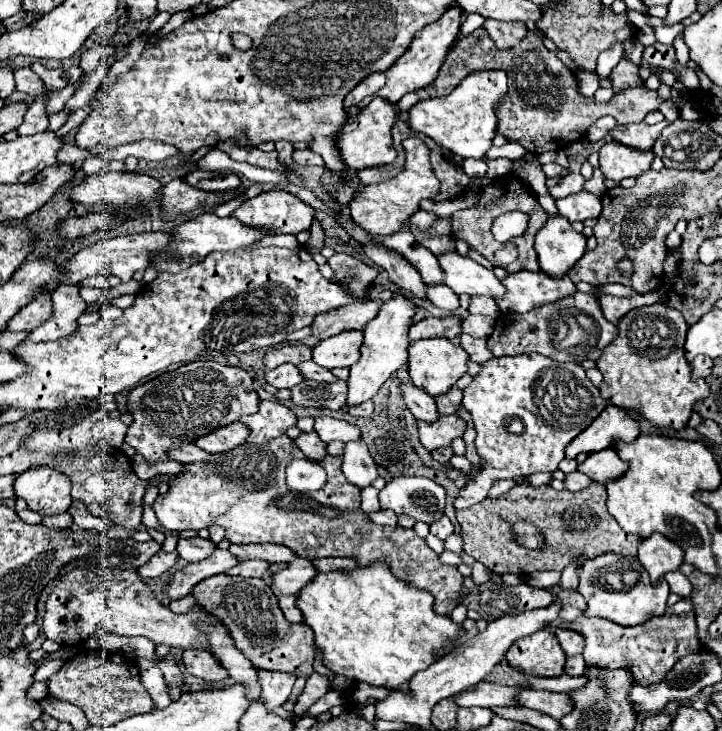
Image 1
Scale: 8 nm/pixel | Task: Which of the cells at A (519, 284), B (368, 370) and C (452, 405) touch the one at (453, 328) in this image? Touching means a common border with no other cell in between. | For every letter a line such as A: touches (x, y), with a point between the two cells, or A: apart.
A: apart
B: touches (407, 333)
C: apart

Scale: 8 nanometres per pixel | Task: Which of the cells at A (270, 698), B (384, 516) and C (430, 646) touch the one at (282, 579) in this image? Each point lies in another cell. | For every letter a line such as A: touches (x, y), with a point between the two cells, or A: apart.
A: apart
B: apart
C: touches (308, 583)

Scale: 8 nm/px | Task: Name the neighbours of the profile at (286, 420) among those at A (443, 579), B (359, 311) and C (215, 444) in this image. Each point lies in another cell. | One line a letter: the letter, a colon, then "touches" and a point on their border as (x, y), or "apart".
A: touches (266, 441)
B: apart
C: touches (248, 429)

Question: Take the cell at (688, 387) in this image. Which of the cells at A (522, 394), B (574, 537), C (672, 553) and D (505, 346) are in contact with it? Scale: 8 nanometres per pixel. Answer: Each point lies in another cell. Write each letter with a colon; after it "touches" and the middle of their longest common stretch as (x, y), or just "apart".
A: touches (603, 397)
B: apart
C: apart
D: touches (609, 344)

